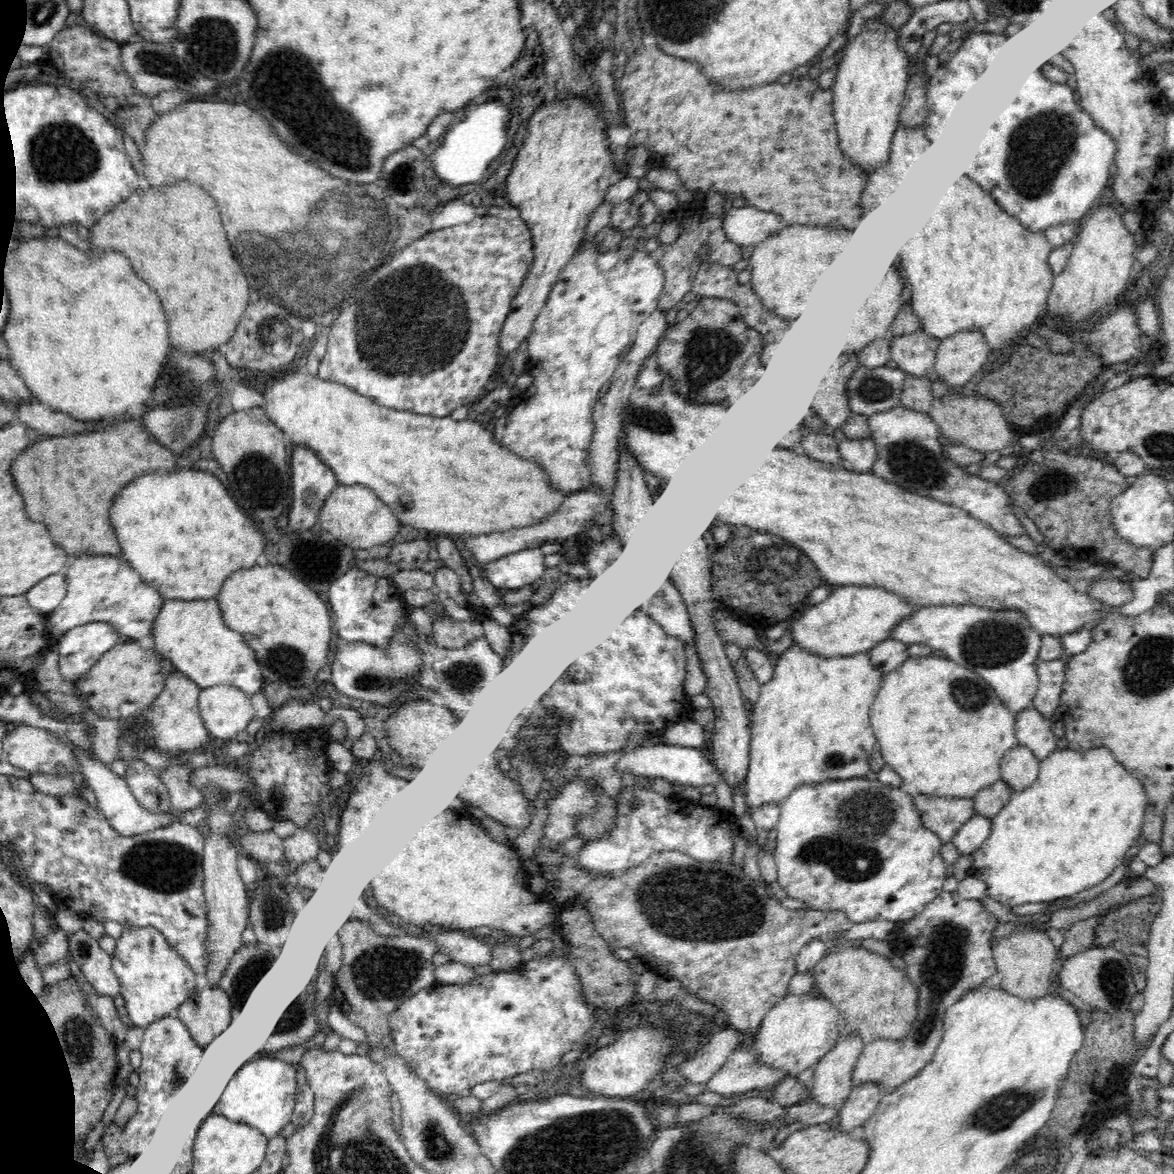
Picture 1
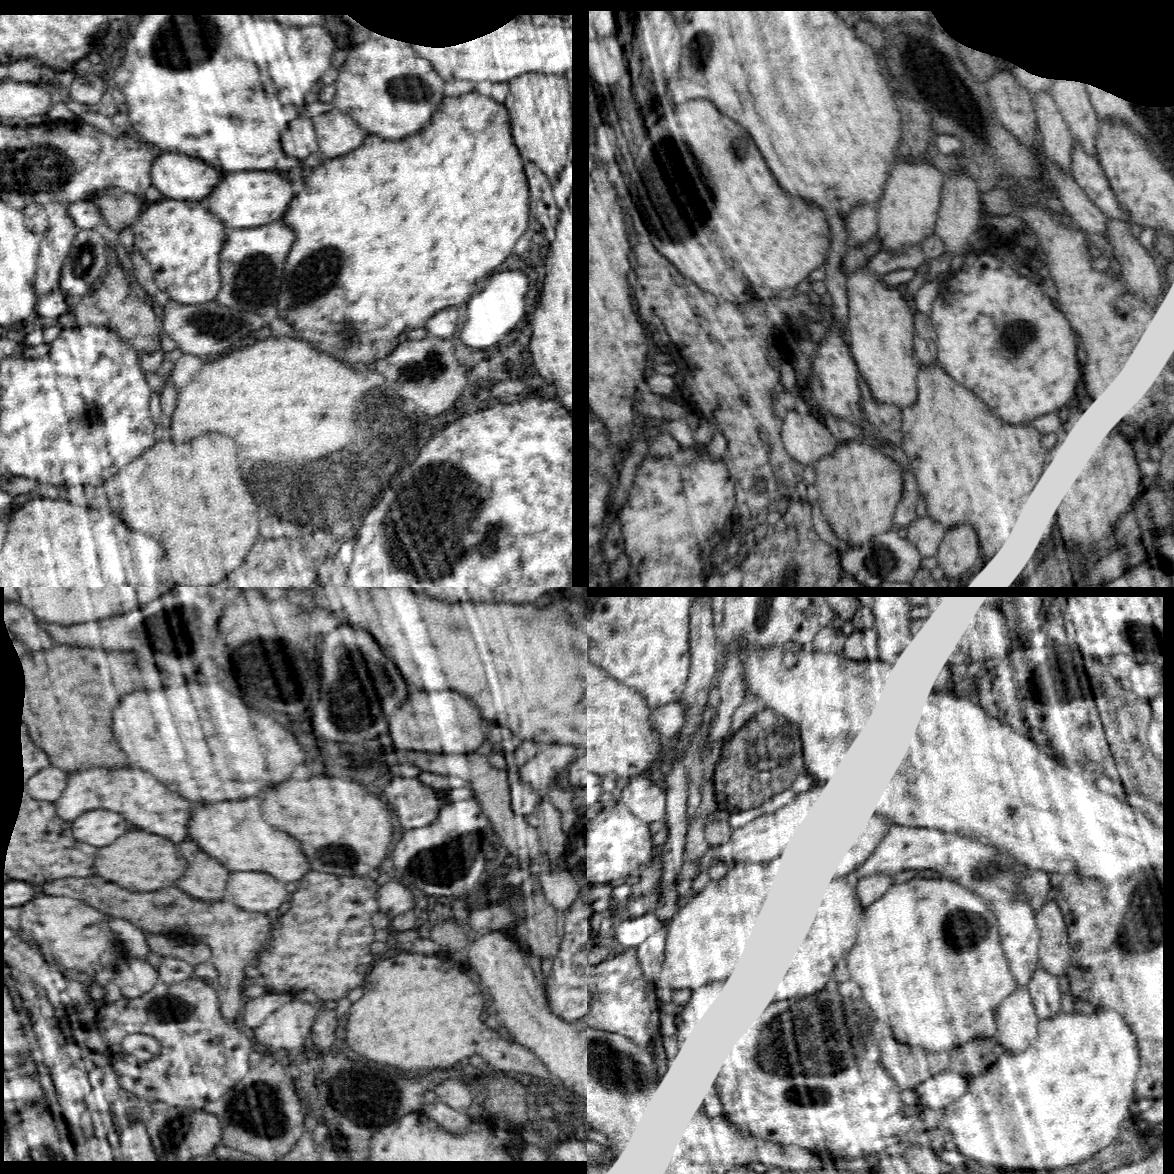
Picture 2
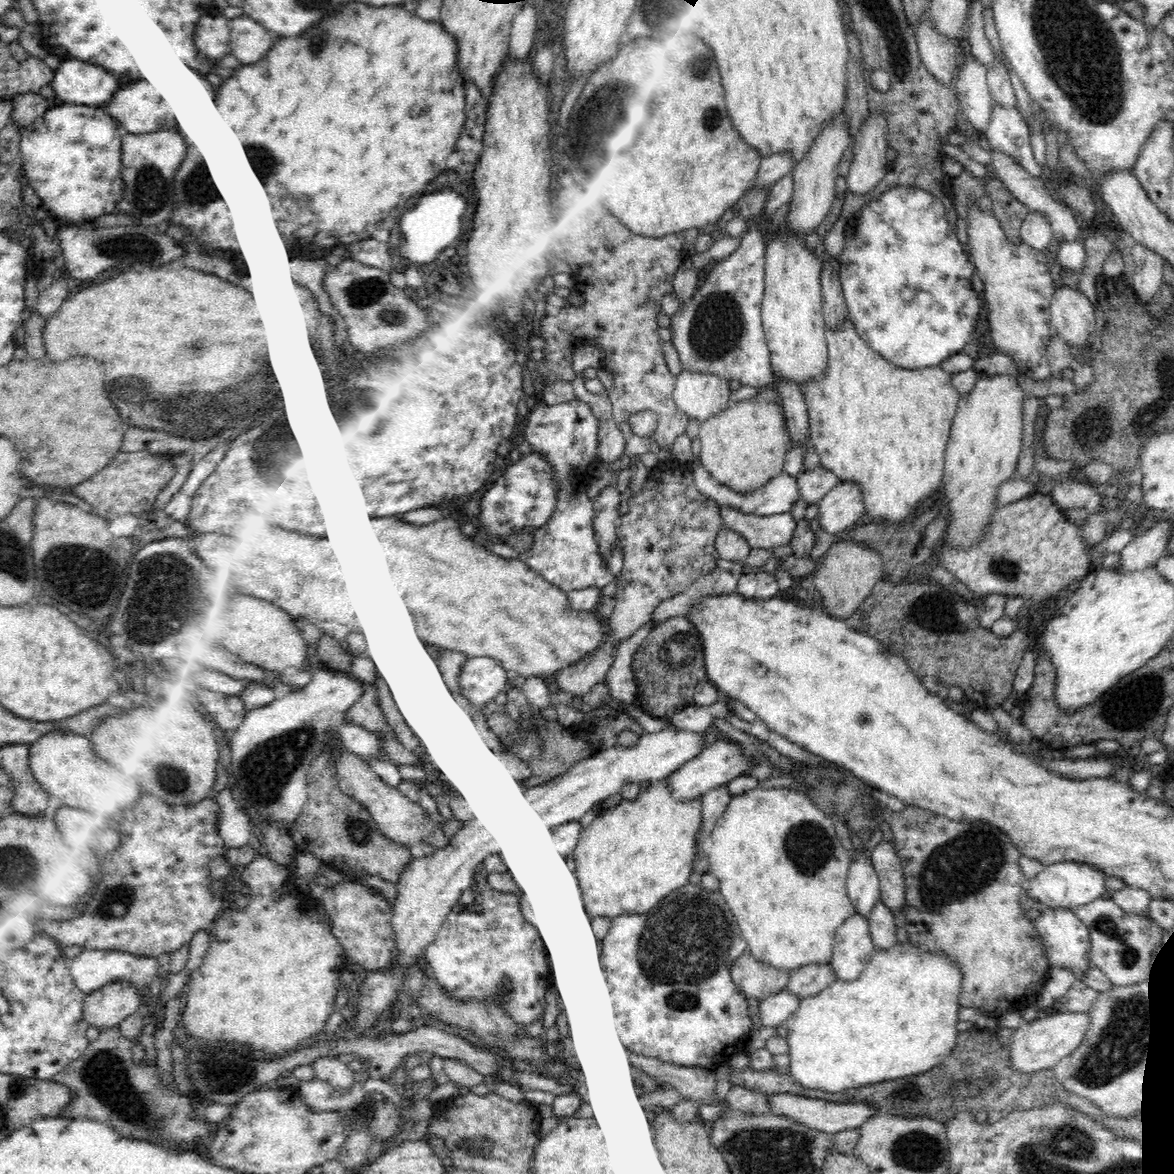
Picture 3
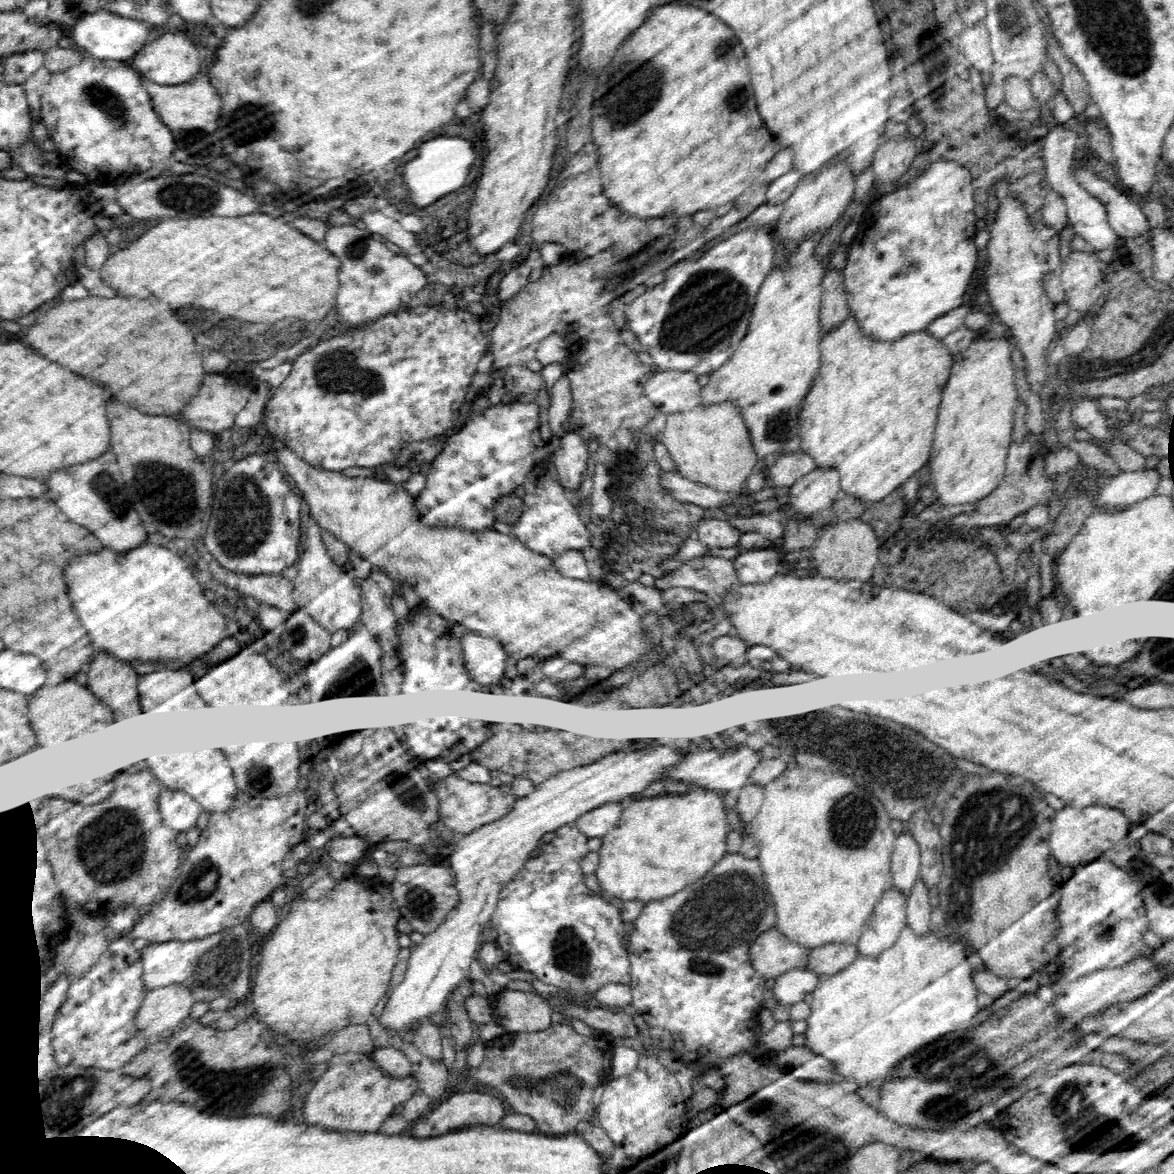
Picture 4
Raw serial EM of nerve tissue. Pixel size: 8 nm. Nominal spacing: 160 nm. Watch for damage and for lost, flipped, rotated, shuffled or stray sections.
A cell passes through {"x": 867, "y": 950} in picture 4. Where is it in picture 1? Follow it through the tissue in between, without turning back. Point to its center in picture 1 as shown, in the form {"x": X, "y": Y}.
{"x": 1019, "y": 769}

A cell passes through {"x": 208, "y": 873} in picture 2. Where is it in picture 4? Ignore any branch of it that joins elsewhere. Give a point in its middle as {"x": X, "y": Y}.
{"x": 114, "y": 681}

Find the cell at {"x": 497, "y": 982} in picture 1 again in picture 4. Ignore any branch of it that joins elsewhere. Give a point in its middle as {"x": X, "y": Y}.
{"x": 350, "y": 1096}

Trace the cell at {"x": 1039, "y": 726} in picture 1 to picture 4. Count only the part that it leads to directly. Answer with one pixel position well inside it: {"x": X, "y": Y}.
{"x": 918, "y": 912}

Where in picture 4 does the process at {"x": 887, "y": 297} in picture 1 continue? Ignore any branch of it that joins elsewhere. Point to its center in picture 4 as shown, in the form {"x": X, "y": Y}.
{"x": 712, "y": 449}

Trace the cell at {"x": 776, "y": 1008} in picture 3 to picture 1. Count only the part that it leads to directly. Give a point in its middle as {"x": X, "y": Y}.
{"x": 970, "y": 838}

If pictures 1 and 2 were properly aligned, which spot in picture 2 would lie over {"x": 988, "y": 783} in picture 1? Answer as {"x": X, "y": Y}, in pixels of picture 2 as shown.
{"x": 982, "y": 1023}

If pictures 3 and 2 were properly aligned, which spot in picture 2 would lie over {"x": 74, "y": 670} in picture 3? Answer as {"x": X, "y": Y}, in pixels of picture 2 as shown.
{"x": 259, "y": 759}

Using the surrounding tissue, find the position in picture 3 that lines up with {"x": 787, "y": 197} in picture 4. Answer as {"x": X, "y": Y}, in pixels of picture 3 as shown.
{"x": 769, "y": 222}

